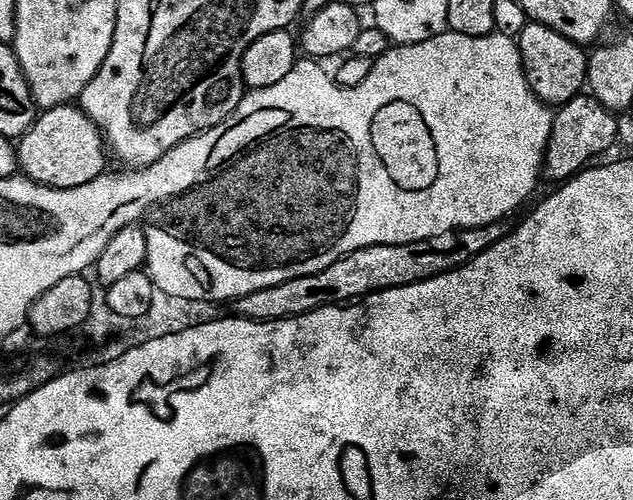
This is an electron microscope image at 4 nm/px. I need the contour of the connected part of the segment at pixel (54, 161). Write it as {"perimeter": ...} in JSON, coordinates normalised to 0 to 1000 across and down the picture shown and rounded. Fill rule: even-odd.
{"perimeter":[[[122,208],[95,212],[93,216],[81,216],[70,222],[54,242],[49,258],[33,270],[27,292],[27,322],[32,346],[52,364],[60,364],[70,372],[85,372],[90,380],[125,376],[131,368],[144,368],[144,360],[158,356],[169,340],[166,308],[169,316],[169,286],[160,274],[160,260]]]}

